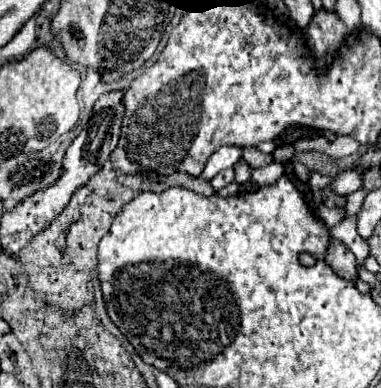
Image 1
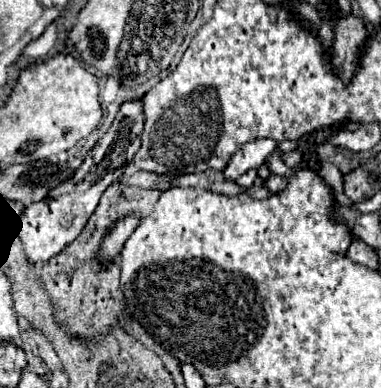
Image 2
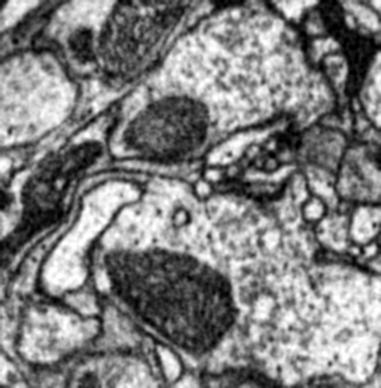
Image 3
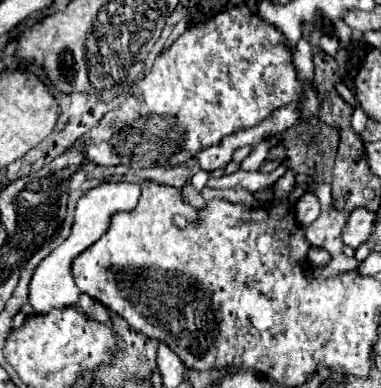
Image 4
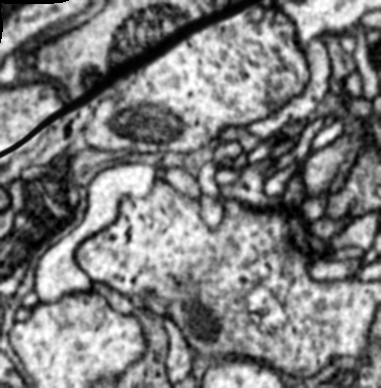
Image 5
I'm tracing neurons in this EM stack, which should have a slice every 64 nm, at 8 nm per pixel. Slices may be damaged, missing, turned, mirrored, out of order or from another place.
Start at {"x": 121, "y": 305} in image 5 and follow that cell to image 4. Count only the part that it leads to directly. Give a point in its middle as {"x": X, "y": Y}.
{"x": 93, "y": 311}

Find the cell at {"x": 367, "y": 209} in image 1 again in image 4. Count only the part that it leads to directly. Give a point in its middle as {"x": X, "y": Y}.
{"x": 360, "y": 223}

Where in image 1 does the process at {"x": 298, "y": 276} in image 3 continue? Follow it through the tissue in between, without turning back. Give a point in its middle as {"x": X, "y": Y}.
{"x": 212, "y": 290}

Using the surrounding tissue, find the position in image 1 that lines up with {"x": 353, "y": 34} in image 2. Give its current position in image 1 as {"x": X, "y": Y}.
{"x": 333, "y": 39}

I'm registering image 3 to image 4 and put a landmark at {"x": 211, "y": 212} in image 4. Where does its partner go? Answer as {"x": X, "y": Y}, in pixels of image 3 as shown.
{"x": 218, "y": 207}

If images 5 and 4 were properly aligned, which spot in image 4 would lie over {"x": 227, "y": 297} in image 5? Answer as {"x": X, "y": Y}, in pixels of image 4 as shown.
{"x": 217, "y": 303}

